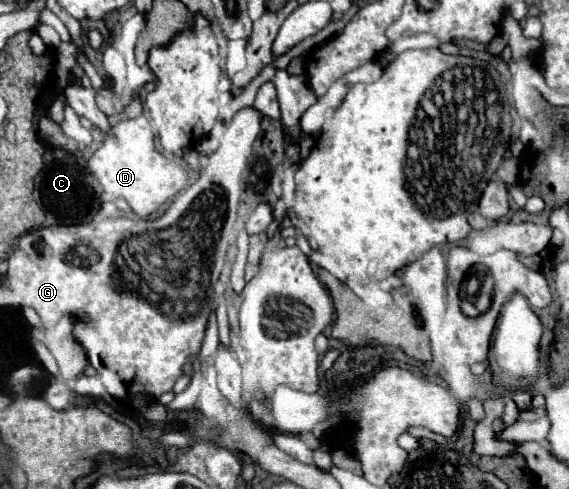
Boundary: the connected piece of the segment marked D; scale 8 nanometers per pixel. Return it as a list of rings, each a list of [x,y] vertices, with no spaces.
[[[145,116],[123,120],[113,126],[101,148],[89,158],[87,166],[103,186],[101,200],[125,198],[139,218],[149,218],[185,186],[185,170],[181,166],[173,166],[155,150],[155,136]]]

